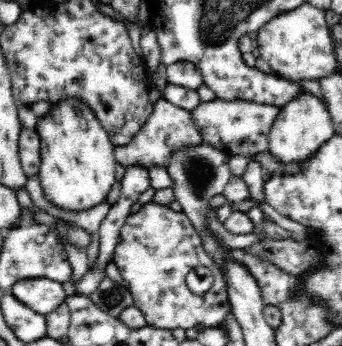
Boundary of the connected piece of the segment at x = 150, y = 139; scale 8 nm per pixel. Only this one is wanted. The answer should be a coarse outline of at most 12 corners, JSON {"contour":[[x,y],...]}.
{"contour":[[161,98],[146,126],[116,145],[118,163],[167,166],[202,141],[190,111]]}

